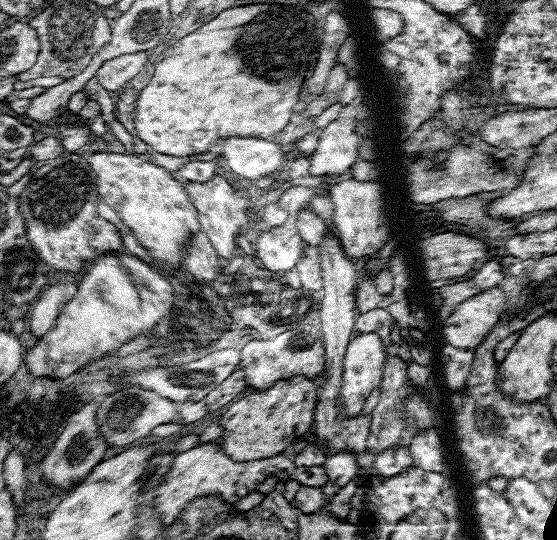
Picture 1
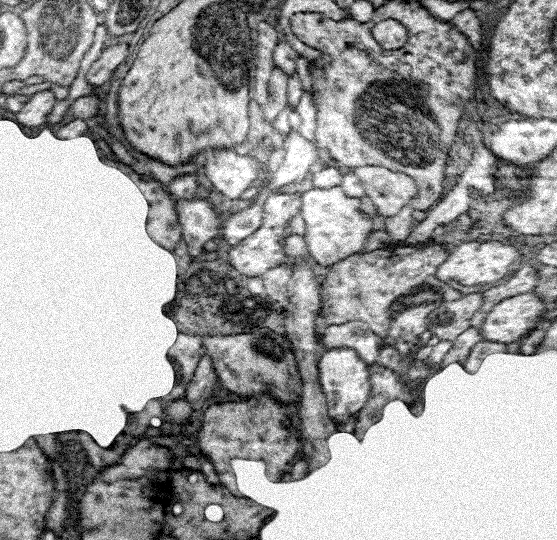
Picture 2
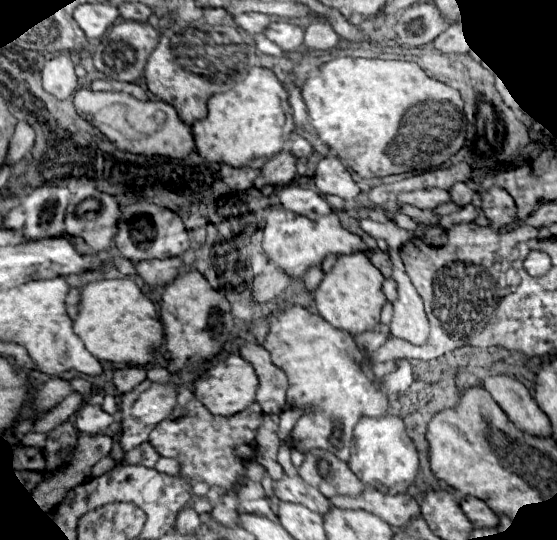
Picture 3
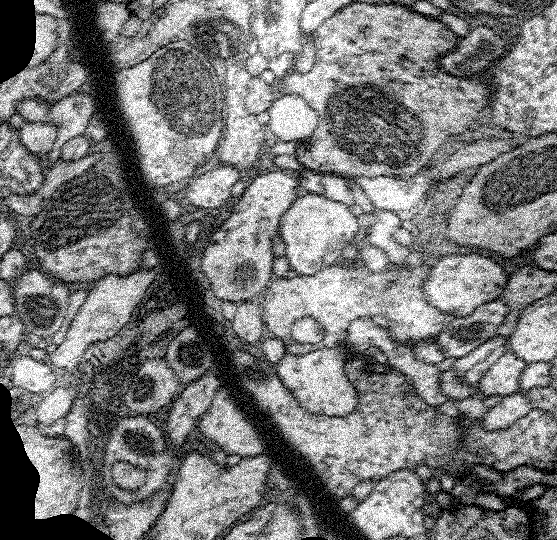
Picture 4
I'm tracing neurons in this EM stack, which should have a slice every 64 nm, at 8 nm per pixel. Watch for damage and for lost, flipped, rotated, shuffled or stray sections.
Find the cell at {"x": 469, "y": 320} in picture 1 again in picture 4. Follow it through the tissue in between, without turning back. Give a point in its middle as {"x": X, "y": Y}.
{"x": 543, "y": 328}

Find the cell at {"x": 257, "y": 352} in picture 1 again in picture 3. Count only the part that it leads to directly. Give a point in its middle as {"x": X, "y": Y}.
{"x": 196, "y": 322}

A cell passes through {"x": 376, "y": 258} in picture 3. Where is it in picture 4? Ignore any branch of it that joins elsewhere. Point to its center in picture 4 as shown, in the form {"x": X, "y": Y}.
{"x": 311, "y": 181}

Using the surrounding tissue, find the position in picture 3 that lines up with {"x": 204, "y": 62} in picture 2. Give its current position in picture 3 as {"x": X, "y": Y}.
{"x": 404, "y": 128}

